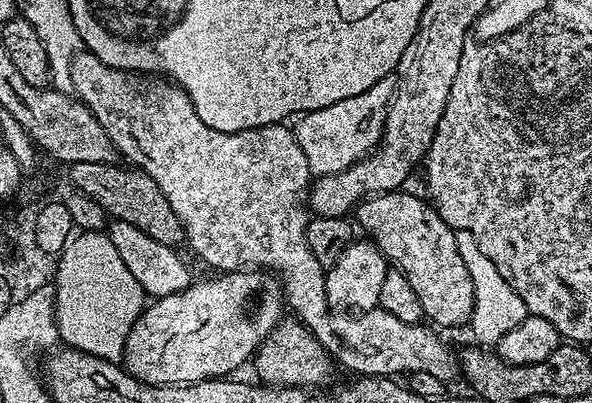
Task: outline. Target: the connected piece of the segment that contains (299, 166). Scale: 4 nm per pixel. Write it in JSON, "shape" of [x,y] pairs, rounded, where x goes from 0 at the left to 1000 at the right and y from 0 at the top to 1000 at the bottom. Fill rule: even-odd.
{"shape":[[[145,127],[128,129],[123,156],[120,159],[120,194],[123,196],[125,238],[139,251],[140,258],[150,263],[160,293],[171,305],[171,315],[177,315],[184,345],[196,365],[199,387],[203,392],[216,390],[216,395],[208,395],[220,402],[223,412],[240,419],[243,429],[250,429],[258,444],[258,454],[265,454],[265,464],[272,464],[279,494],[285,494],[285,514],[292,514],[292,524],[306,543],[314,596],[318,600],[323,596],[323,608],[329,615],[331,633],[336,635],[346,655],[358,658],[363,672],[443,667],[470,682],[475,690],[475,705],[481,720],[483,764],[490,769],[490,774],[493,767],[493,772],[498,774],[493,779],[519,809],[519,819],[549,859],[561,888],[564,888],[571,903],[574,896],[583,913],[595,916],[595,928],[608,935],[666,938],[669,931],[674,931],[667,926],[693,931],[704,921],[725,921],[725,931],[731,931],[736,940],[745,940],[752,950],[762,950],[762,943],[765,943],[769,933],[772,938],[777,933],[777,888],[772,883],[772,876],[767,876],[767,871],[735,829],[740,824],[736,824],[733,814],[723,811],[715,801],[704,806],[682,801],[679,792],[671,792],[664,782],[657,782],[657,772],[650,772],[639,762],[608,774],[605,782],[593,772],[568,772],[559,749],[552,744],[552,680],[549,675],[549,660],[542,653],[535,653],[535,633],[529,633],[529,623],[522,623],[522,603],[519,600],[522,519],[515,506],[515,481],[527,457],[529,434],[522,424],[522,402],[515,395],[515,375],[508,375],[508,355],[502,355],[497,328],[493,328],[483,308],[443,310],[441,315],[427,315],[426,320],[400,325],[399,330],[360,325],[360,315],[346,315],[346,305],[340,305],[340,285],[333,285],[333,275],[326,266],[319,236],[302,211],[296,208],[294,201],[275,186],[223,181],[218,171],[184,166],[177,156],[171,156],[171,146],[164,146],[164,136],[157,136]]]}

